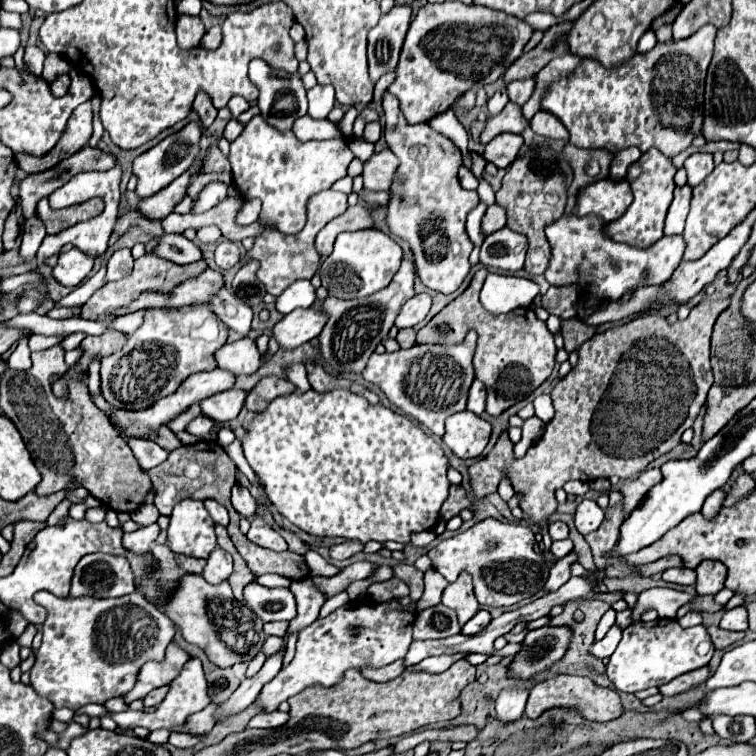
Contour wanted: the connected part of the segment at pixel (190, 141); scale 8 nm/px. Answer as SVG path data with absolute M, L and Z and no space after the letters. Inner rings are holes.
M193 120L185 128L181 128L179 132L167 136L157 146L149 148L145 154L137 156L133 160L133 174L139 178L137 196L149 198L155 192L159 192L161 188L169 186L177 176L181 176L183 172L187 172L191 168L191 164L195 162L195 158L199 156L199 152L201 152L201 136L203 136L201 134L201 122Z

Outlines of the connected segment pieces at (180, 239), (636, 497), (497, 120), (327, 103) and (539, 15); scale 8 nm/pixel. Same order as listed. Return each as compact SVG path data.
M163 234L157 246L153 248L153 254L167 258L171 262L177 262L177 264L189 264L203 258L201 250L183 234Z
M647 468L645 472L641 472L639 476L627 480L619 490L623 494L623 510L625 510L625 518L629 516L629 512L635 510L635 506L643 500L643 496L647 494L647 490L662 480L662 474L659 468Z
M509 102L499 116L487 120L487 126L485 126L483 134L481 134L481 142L487 144L491 138L495 138L495 136L501 134L501 132L521 134L525 128L529 128L529 124L531 124L531 120L527 120L527 118L523 116L521 106Z
M317 84L307 92L309 98L309 116L315 120L323 120L329 116L329 112L335 106L335 90L331 86L321 86Z
M535 12L535 14L527 16L525 20L533 30L547 30L549 26L557 24L557 20L553 16L547 16L547 12Z

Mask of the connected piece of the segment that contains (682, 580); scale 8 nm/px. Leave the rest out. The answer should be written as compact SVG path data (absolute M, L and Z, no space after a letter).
M669 568L661 574L661 578L671 584L695 584L697 574L691 568Z

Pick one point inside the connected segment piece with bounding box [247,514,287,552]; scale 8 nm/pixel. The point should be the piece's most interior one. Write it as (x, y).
(261, 533)

